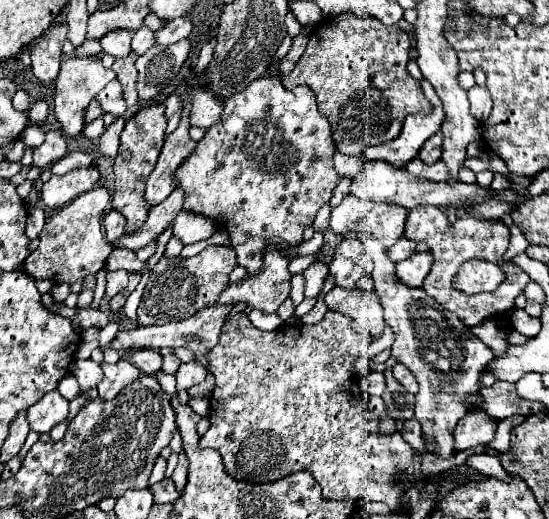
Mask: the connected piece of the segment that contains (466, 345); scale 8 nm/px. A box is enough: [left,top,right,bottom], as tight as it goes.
[364,239,494,457]

